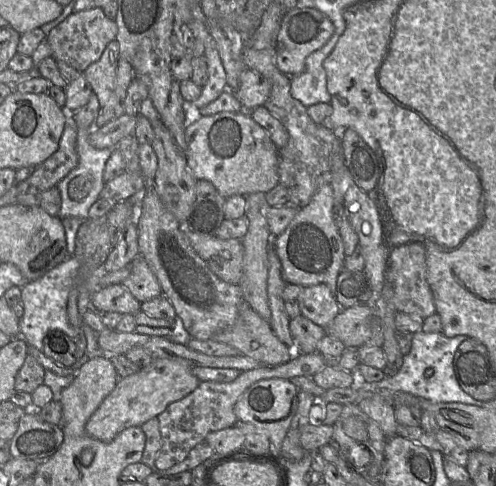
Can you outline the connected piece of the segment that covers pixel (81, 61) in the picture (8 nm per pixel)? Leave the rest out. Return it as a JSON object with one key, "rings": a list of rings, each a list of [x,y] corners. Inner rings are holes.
{"rings":[[[96,7],[72,12],[46,35],[45,40],[51,48],[51,57],[82,73],[89,65],[100,59],[107,45],[115,40],[117,32],[115,20],[109,19],[103,8]]]}

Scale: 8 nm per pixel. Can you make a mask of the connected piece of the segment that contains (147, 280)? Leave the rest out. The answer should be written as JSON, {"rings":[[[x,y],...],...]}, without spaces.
{"rings":[[[141,255],[135,257],[129,266],[130,275],[125,279],[123,285],[139,302],[151,300],[162,294],[158,279]]]}

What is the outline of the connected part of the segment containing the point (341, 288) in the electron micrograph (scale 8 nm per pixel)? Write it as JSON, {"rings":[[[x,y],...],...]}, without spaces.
{"rings":[[[343,268],[335,290],[335,298],[342,309],[370,304],[371,297],[371,285],[364,270],[351,271]]]}

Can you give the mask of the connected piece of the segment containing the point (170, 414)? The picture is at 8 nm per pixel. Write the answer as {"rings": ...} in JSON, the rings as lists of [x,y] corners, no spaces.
{"rings":[[[319,352],[299,353],[283,364],[277,366],[261,366],[256,369],[242,372],[235,380],[229,383],[202,381],[198,387],[183,397],[171,403],[157,416],[162,437],[162,447],[157,454],[156,466],[165,470],[182,462],[191,449],[205,440],[210,432],[222,430],[235,425],[238,418],[234,406],[240,396],[253,383],[266,378],[292,378],[296,376],[313,377],[321,371],[329,360]]]}

